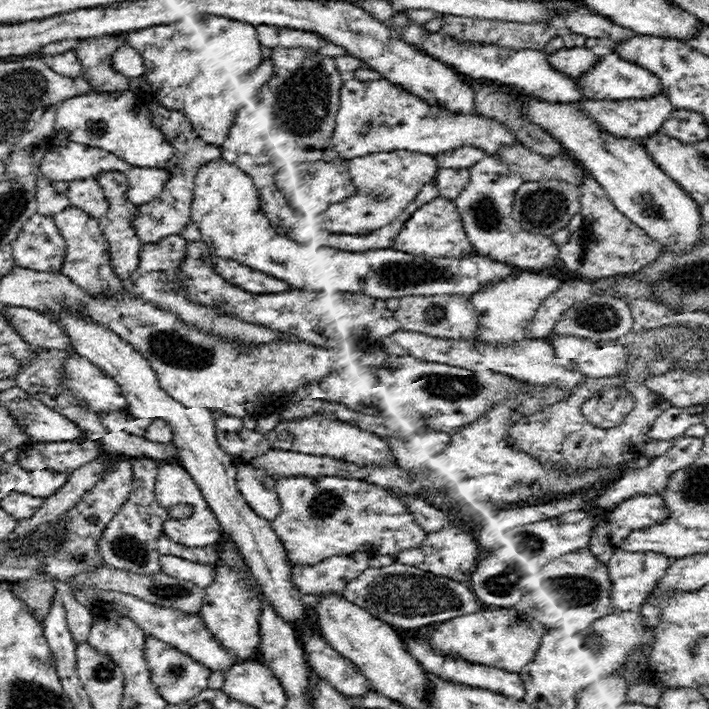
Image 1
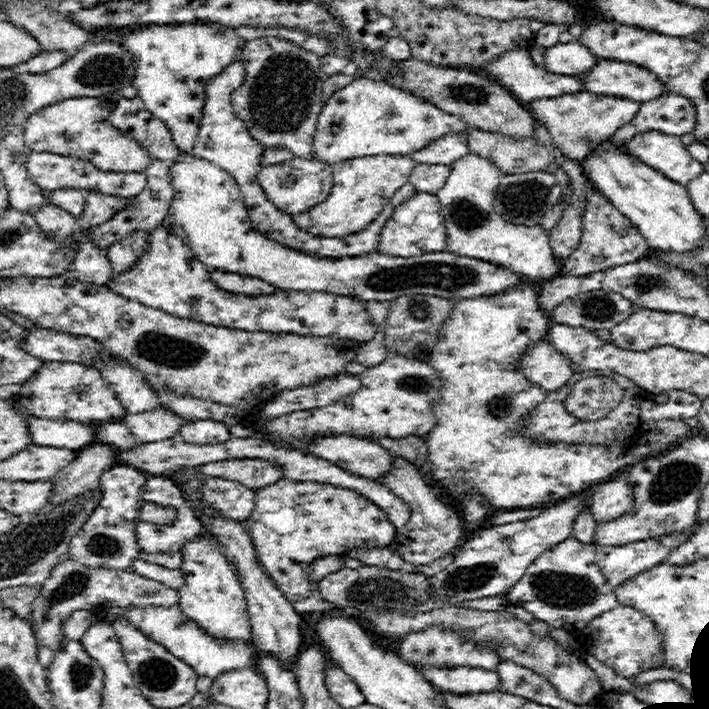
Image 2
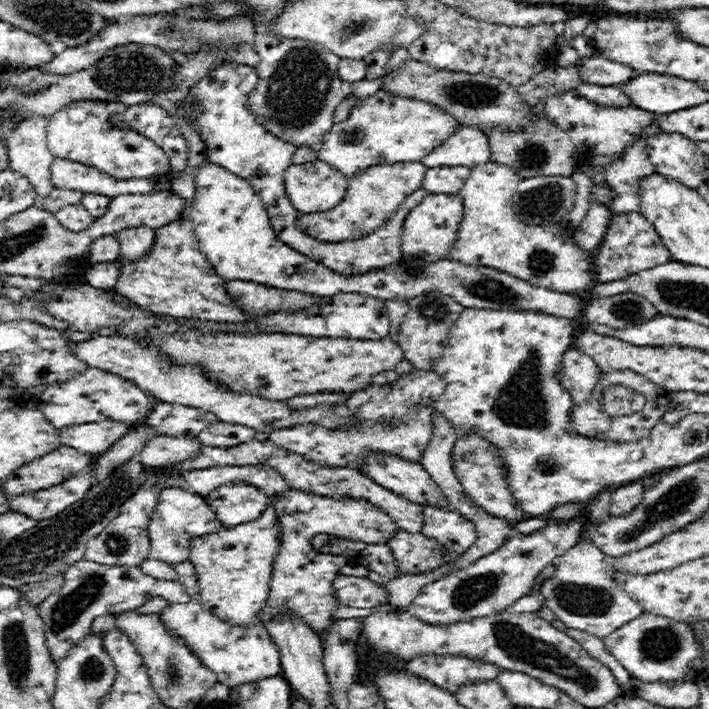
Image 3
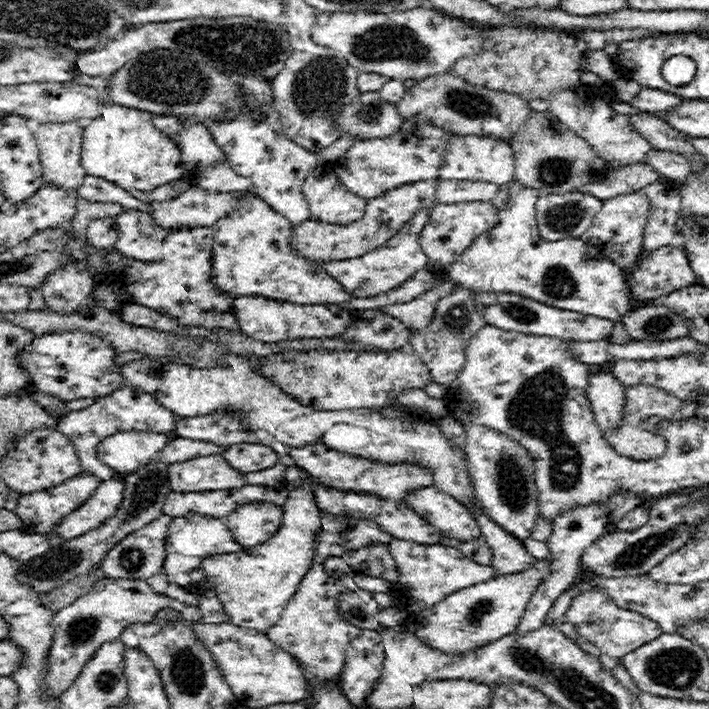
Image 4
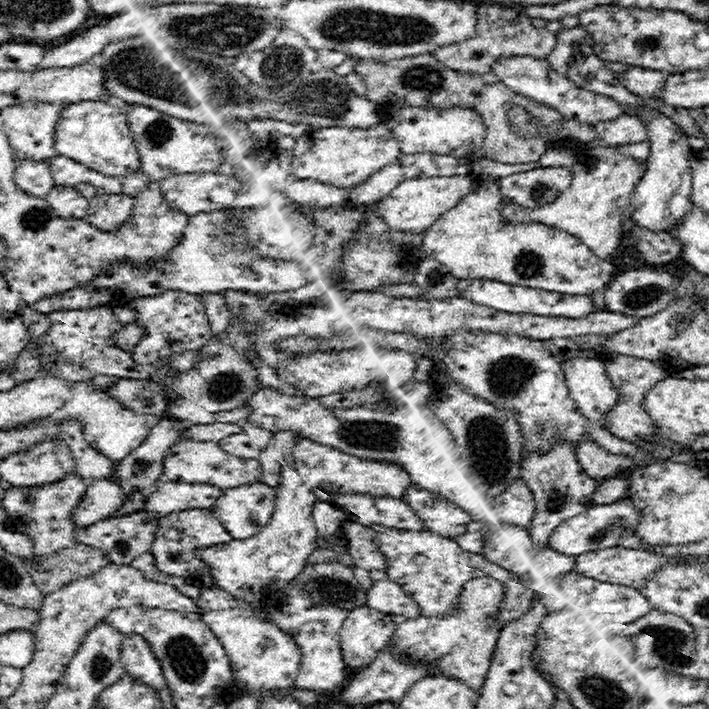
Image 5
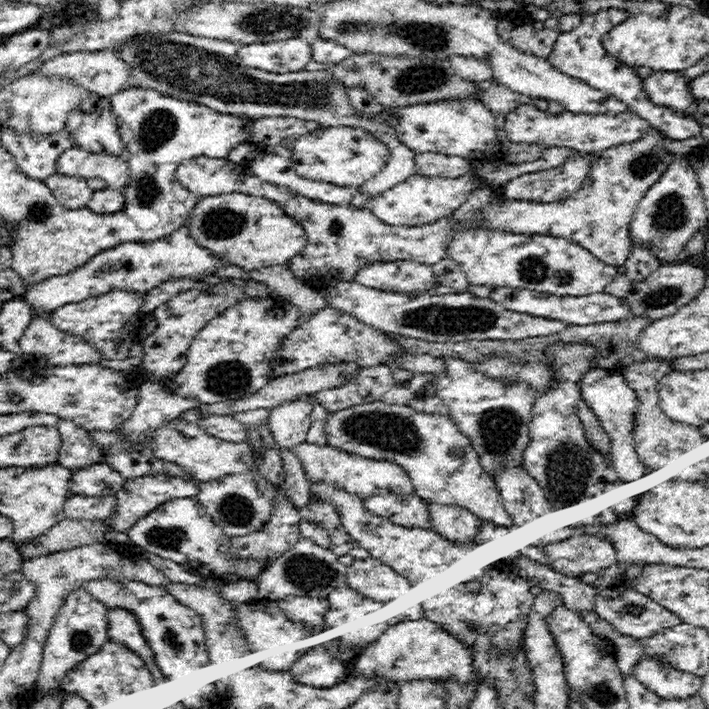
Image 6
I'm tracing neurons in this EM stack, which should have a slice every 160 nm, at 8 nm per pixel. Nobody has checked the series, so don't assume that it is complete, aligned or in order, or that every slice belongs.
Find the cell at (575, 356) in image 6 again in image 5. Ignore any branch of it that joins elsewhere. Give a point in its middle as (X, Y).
(564, 491)

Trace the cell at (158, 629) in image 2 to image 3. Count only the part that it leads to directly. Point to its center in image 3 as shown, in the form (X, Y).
(240, 654)

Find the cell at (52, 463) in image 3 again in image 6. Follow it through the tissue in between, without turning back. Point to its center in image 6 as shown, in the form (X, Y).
(33, 498)

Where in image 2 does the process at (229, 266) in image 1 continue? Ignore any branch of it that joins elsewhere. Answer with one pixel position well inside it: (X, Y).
(231, 283)

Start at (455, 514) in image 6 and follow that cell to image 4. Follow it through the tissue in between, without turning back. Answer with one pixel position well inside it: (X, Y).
(456, 522)

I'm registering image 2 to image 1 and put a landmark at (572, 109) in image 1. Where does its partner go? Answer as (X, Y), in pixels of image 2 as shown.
(552, 103)

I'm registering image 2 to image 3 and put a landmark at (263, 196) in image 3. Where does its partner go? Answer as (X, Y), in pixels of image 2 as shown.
(245, 192)

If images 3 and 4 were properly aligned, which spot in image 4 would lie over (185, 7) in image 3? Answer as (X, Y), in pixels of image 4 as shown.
(211, 16)

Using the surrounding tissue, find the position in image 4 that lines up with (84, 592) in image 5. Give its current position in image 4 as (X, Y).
(91, 602)

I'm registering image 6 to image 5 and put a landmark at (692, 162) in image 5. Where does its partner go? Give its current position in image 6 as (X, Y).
(699, 162)

